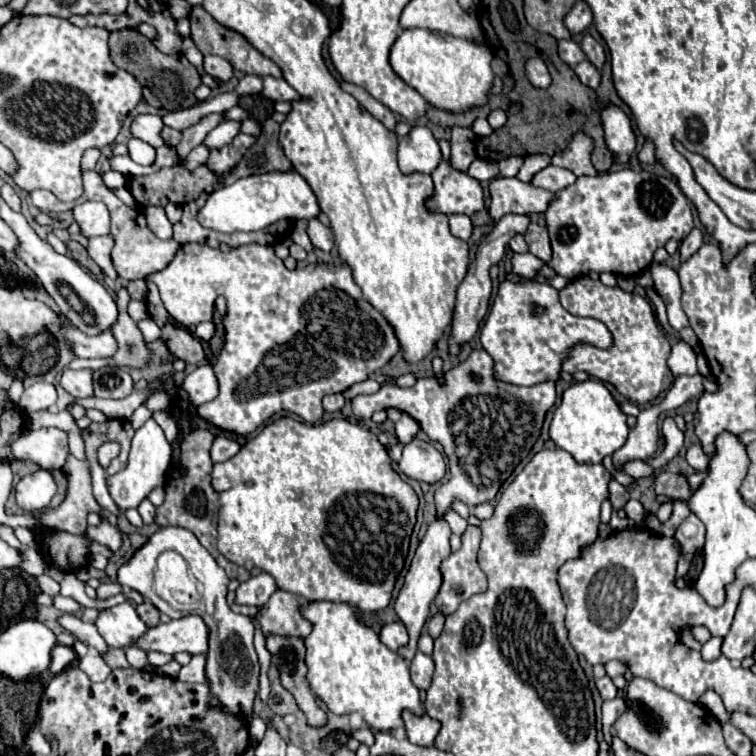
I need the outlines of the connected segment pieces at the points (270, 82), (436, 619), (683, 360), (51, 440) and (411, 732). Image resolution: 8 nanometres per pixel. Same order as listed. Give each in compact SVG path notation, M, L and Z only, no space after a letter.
M264 77L264 91L268 99L272 101L296 101L300 95L286 83L286 79L276 79L276 77Z
M436 613L436 615L426 623L426 629L428 629L428 633L430 633L432 637L438 637L440 631L442 631L442 627L444 627L444 615L442 615L442 613Z
M678 341L672 347L672 353L668 357L668 367L674 375L694 375L694 373L698 373L694 349L686 341Z
M48 427L16 439L12 443L8 461L30 461L42 469L62 471L68 455L68 433L58 427Z
M402 711L402 721L406 729L408 741L414 745L432 745L434 737L440 729L440 721L424 715L414 715L412 711Z

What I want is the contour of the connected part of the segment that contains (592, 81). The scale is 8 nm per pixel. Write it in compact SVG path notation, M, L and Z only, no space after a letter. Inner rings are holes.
M582 61L580 65L576 65L574 67L574 73L590 89L596 89L600 85L600 71L590 61Z

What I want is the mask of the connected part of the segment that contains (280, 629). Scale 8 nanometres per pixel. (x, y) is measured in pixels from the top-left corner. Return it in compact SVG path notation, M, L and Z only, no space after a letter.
M274 591L264 607L258 609L254 619L260 623L264 637L268 635L284 635L304 639L310 633L308 621L300 617L300 599L288 591Z

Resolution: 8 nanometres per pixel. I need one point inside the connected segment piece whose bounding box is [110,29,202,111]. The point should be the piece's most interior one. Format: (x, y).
(168, 81)

